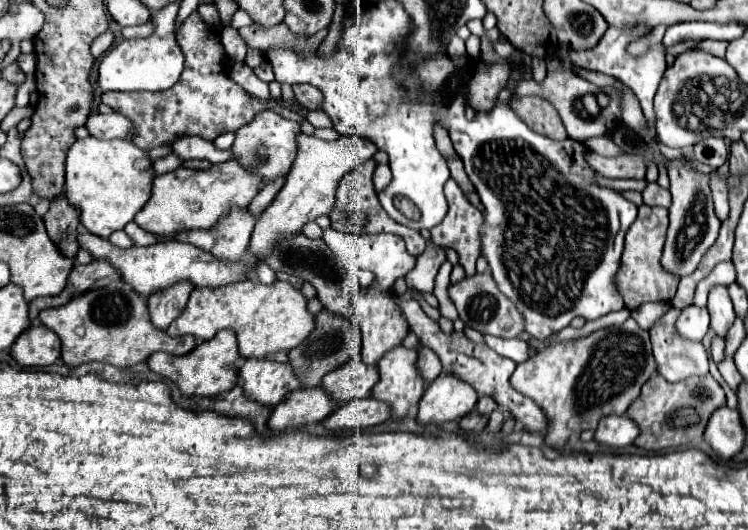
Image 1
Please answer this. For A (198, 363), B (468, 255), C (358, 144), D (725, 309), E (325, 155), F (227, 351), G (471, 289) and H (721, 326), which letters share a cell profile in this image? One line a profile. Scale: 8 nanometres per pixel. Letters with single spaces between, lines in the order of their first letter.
A F
B
C E
D H
G

